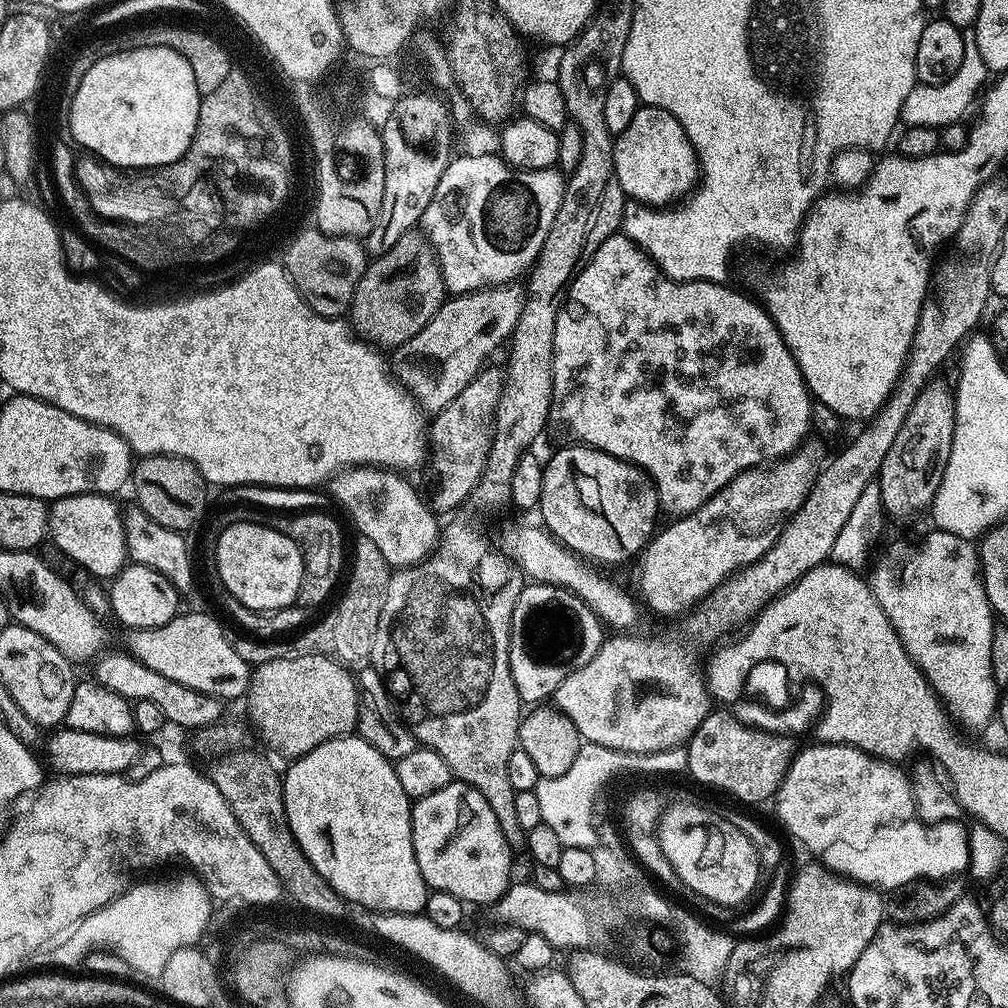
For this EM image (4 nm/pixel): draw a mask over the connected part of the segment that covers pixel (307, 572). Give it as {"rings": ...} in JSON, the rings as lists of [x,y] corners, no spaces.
{"rings":[[[300,512],[297,516],[276,516],[270,520],[270,527],[289,536],[300,545],[300,550],[304,553],[304,573],[296,595],[296,604],[305,610],[316,608],[319,604],[327,605],[328,595],[337,591],[346,568],[346,544],[344,548],[344,536],[340,533],[339,522],[324,512]]]}

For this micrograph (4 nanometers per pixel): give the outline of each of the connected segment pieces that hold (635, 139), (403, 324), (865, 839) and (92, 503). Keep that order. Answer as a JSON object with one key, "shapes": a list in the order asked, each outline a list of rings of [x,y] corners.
{"shapes":[[[[641,106],[630,126],[614,138],[614,170],[625,197],[649,206],[668,206],[697,187],[700,161],[692,148],[692,139],[672,112]]],[[[423,231],[402,234],[398,242],[375,257],[365,268],[354,290],[350,324],[361,337],[381,349],[399,349],[434,318],[446,299],[444,275],[431,241]]],[[[813,744],[814,746],[804,749],[802,752],[797,751],[793,755],[791,763],[788,765],[787,771],[784,773],[784,778],[781,781],[774,795],[776,802],[776,812],[784,824],[785,828],[804,846],[806,846],[814,854],[824,854],[822,863],[824,867],[831,869],[832,872],[845,879],[854,880],[856,883],[861,883],[868,886],[871,880],[874,880],[874,860],[876,854],[872,854],[868,850],[866,844],[872,844],[876,840],[880,840],[880,820],[900,820],[900,816],[916,816],[916,800],[908,800],[908,796],[913,796],[913,790],[909,792],[896,792],[896,788],[912,788],[911,779],[907,773],[903,772],[903,767],[897,763],[880,760],[876,756],[868,755],[857,747],[851,747],[848,744]]],[[[83,492],[51,501],[48,509],[48,535],[74,563],[92,576],[114,578],[129,559],[124,533],[124,512],[113,497],[99,492]]]]}

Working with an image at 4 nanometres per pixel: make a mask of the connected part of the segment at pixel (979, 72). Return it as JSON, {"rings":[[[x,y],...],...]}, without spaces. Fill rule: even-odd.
{"rings":[[[975,31],[964,32],[964,53],[962,54],[962,66],[958,66],[958,71],[950,82],[941,84],[915,84],[906,94],[906,102],[902,102],[900,111],[900,124],[909,128],[926,126],[937,130],[947,127],[948,124],[961,123],[968,112],[968,107],[977,103],[981,95],[980,87],[987,85],[990,80],[990,73],[986,62],[982,62],[982,53],[978,50]]]}

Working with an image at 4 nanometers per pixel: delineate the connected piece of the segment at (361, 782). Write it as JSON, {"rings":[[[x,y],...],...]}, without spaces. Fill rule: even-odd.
{"rings":[[[358,734],[339,736],[333,740],[326,741],[322,746],[310,750],[304,756],[295,757],[291,761],[288,773],[283,773],[283,792],[285,818],[288,822],[289,830],[296,840],[296,844],[304,852],[306,858],[313,864],[314,870],[332,887],[339,896],[353,904],[361,904],[374,911],[380,912],[407,912],[409,914],[423,913],[427,906],[427,898],[430,893],[428,883],[422,878],[422,870],[418,870],[418,858],[414,854],[414,842],[412,841],[412,805],[413,801],[402,790],[402,782],[398,782],[393,761],[387,760],[370,742],[366,742]]]}

